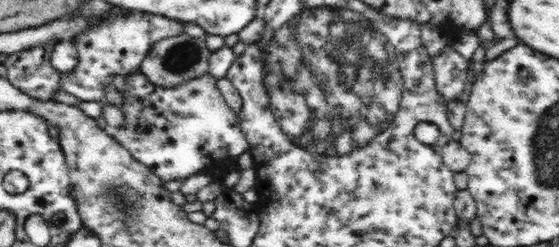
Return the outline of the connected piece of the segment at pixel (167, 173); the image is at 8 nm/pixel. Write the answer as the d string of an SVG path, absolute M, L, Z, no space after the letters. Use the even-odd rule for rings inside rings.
M141 71L130 73L125 77L126 90L121 92L124 100L122 105L118 106L125 119L121 127L109 129L111 137L164 182L185 180L200 173L209 174L221 182L222 178L234 169L238 157L249 152L250 146L240 128L239 117L225 102L216 87L216 81L217 79L208 72L181 85L164 88L150 82Z

